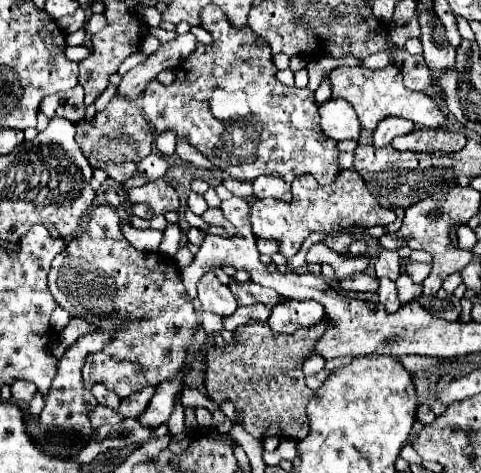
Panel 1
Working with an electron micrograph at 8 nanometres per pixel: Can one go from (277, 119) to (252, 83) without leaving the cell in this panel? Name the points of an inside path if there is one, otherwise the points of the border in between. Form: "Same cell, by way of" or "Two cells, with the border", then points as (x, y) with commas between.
Same cell, by way of (259, 104)

